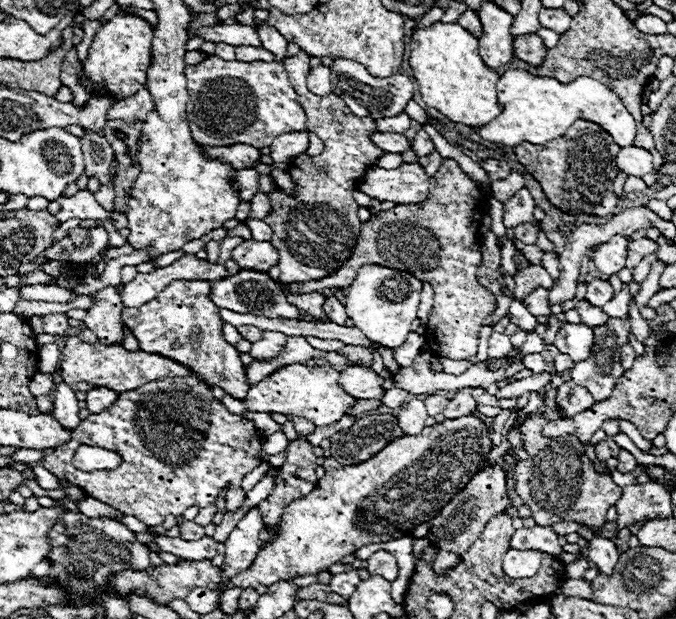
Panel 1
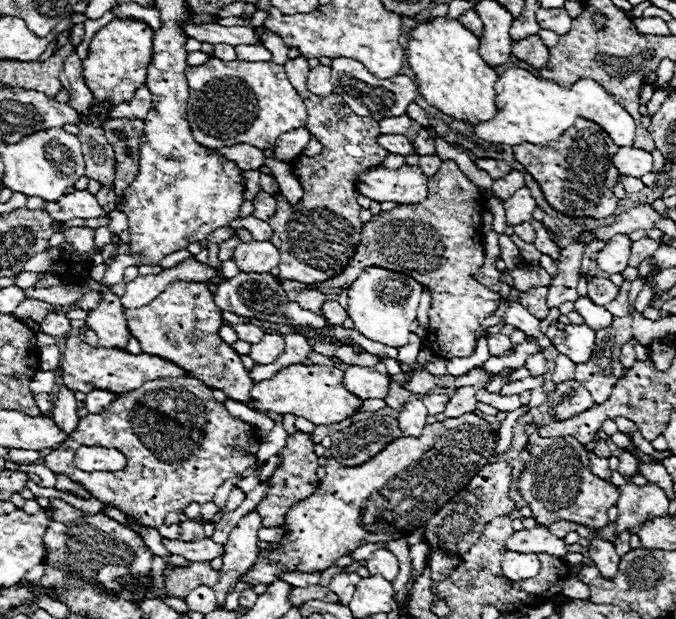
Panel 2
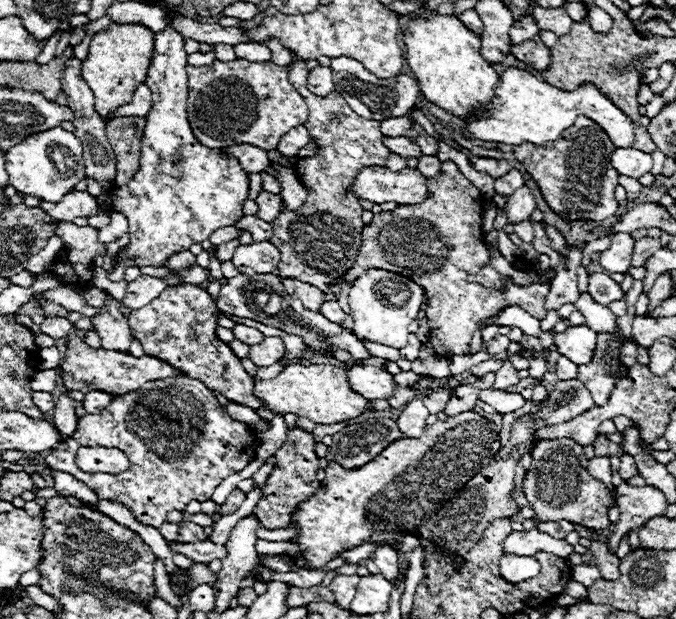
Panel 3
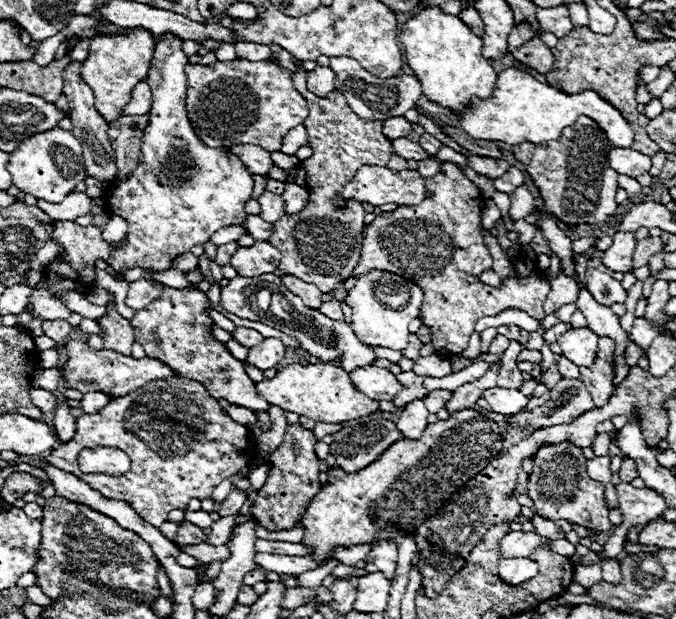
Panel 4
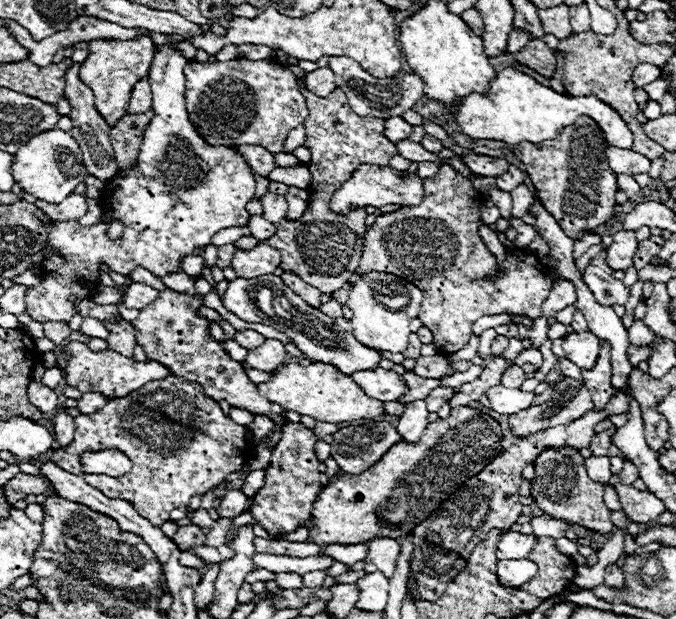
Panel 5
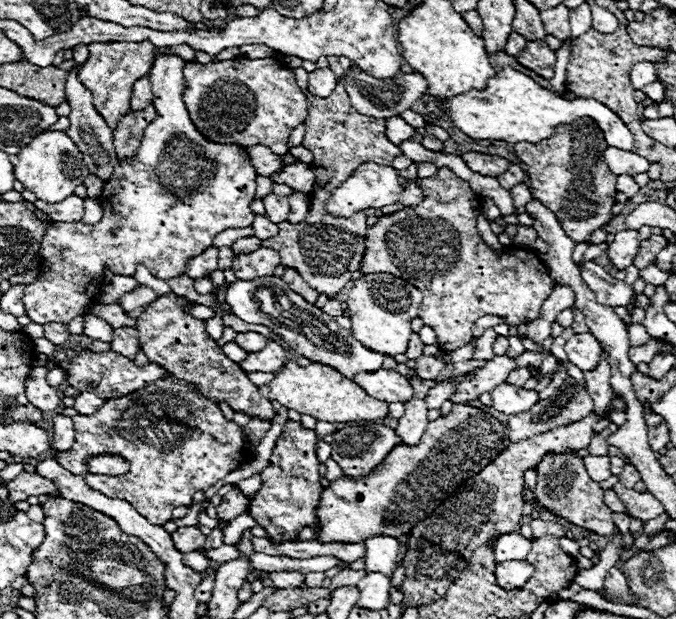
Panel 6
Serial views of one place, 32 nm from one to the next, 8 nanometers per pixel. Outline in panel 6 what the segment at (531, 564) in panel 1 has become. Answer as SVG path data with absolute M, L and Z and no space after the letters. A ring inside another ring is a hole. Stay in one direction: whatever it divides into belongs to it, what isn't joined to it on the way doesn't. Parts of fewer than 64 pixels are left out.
M502 562L494 570L496 582L504 590L522 588L530 580L532 572L534 572L534 568L530 564L526 564L526 562Z

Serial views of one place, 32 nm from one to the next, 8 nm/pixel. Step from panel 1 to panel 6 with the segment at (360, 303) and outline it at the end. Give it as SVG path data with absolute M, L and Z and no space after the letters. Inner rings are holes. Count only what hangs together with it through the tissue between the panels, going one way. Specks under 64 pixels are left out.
M364 274L358 278L348 294L348 312L352 320L354 338L362 342L368 350L378 352L382 356L406 354L408 340L412 334L412 320L418 316L418 308L422 302L422 292L400 280L392 274Z

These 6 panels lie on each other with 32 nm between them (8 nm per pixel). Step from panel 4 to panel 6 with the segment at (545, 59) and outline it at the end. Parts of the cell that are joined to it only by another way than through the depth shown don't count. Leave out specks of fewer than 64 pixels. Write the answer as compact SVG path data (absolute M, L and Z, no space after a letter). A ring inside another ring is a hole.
M538 40L538 42L528 42L526 48L522 52L518 52L516 58L522 66L526 66L528 70L536 72L538 76L552 80L554 76L554 64L556 64L556 54L554 50L550 50L546 46L546 42Z

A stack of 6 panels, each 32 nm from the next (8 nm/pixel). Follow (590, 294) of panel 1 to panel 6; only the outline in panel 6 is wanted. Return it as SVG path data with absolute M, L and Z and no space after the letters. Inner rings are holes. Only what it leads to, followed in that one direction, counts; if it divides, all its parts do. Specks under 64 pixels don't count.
M584 262L580 266L580 274L582 280L590 286L590 290L594 290L594 296L598 298L598 302L606 304L606 306L628 306L630 300L634 298L634 290L630 284L626 284L624 280L616 280L610 274L606 274L606 270L602 266L598 266L596 262Z

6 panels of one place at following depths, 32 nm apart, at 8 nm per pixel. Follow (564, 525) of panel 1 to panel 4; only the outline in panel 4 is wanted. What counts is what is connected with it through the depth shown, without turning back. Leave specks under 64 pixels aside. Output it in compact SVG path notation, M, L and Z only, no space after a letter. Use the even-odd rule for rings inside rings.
M532 516L532 524L534 524L536 534L542 534L552 540L564 538L566 532L572 530L572 524L566 520L544 520L542 516Z

